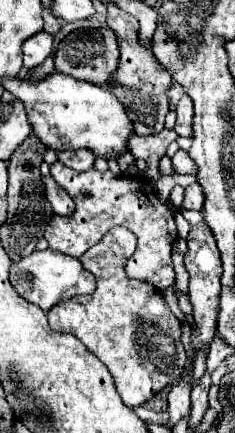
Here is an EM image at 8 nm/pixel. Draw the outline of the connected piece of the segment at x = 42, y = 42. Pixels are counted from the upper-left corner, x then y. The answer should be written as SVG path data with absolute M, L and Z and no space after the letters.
M38 32L34 36L30 36L24 44L24 68L34 68L38 64L44 62L44 58L52 52L52 34L48 32Z

